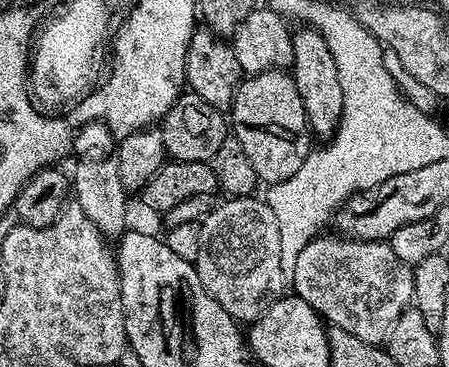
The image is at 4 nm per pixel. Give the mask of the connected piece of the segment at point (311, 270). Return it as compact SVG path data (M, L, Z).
M319 236L311 240L296 256L296 272L292 279L293 293L299 294L312 308L321 314L331 327L338 326L360 340L377 344L389 338L396 320L400 320L414 301L414 271L396 252L392 252L389 241L360 242L357 238Z

